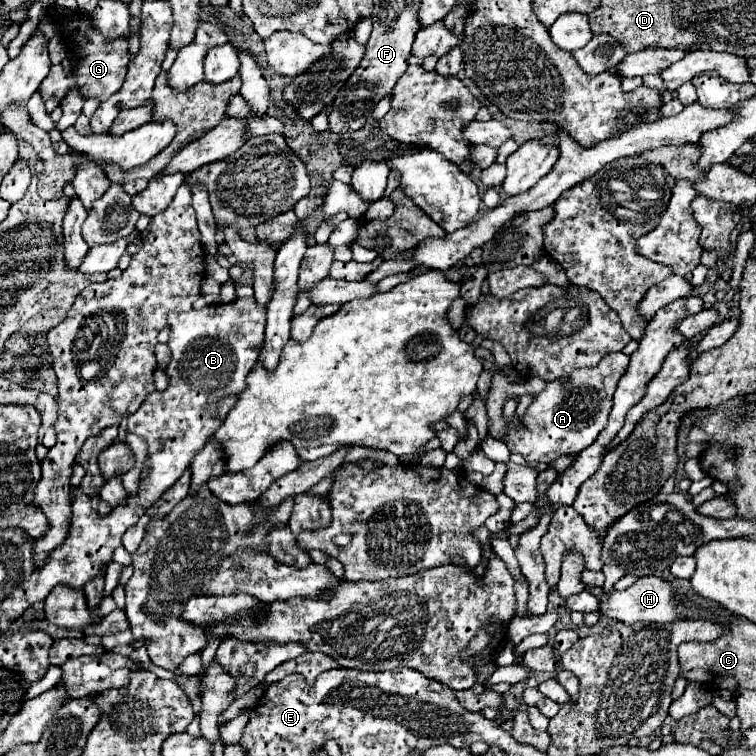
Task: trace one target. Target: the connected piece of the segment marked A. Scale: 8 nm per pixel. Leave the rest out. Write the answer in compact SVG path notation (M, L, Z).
M610 353L592 369L578 369L566 379L546 383L546 389L534 397L522 417L512 415L506 419L504 441L508 449L512 453L520 453L530 465L552 463L564 455L574 457L582 453L606 427L612 409L612 395L628 363L630 357L624 353Z

